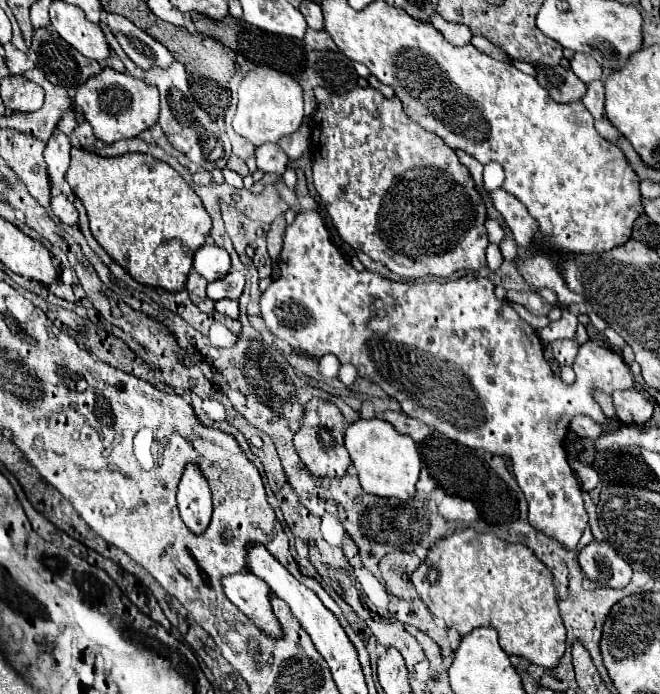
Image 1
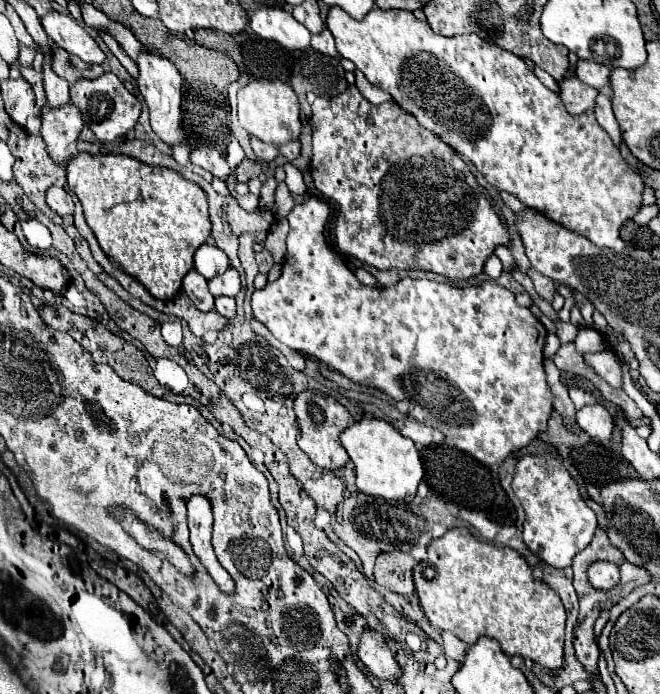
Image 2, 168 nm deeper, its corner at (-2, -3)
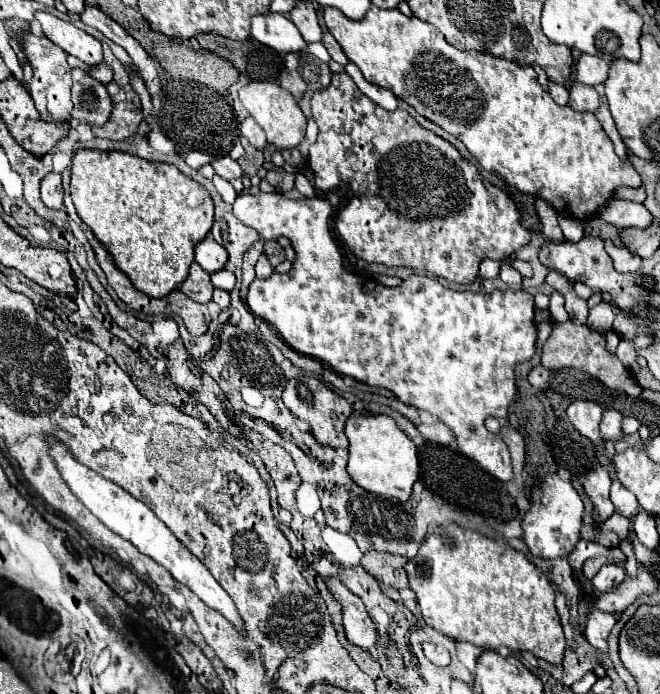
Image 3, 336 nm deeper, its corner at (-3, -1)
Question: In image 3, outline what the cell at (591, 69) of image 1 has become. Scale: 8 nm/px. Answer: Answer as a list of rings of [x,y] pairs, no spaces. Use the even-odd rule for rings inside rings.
[[[583,54],[577,62],[577,80],[581,84],[587,84],[587,86],[603,84],[607,80],[607,74],[609,74],[609,64],[603,62],[601,58]]]

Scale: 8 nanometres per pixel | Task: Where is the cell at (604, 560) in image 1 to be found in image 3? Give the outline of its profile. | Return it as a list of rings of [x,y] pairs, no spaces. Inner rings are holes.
[[[607,564],[607,566],[603,566],[603,568],[595,574],[595,578],[593,578],[591,582],[593,582],[595,590],[607,592],[611,586],[617,586],[623,578],[625,578],[625,570],[623,570],[623,568],[613,566],[613,564]]]

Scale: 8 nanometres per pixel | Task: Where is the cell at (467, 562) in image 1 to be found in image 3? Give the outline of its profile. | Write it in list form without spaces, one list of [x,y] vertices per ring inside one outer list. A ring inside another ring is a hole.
[[[447,524],[447,526],[441,526],[435,534],[431,534],[431,536],[425,538],[425,542],[423,542],[423,546],[419,548],[417,556],[407,562],[405,570],[407,570],[407,576],[409,576],[409,586],[411,586],[411,590],[417,594],[417,604],[419,604],[419,608],[421,608],[421,614],[423,614],[425,622],[427,622],[429,626],[433,626],[435,630],[447,634],[447,636],[453,638],[453,640],[471,642],[471,644],[475,644],[475,646],[479,646],[479,648],[497,650],[497,648],[505,646],[505,648],[509,648],[509,650],[529,650],[529,652],[533,652],[537,658],[543,658],[543,660],[547,660],[547,662],[551,662],[551,664],[557,664],[557,666],[561,664],[561,660],[563,660],[563,650],[565,650],[565,636],[563,636],[563,628],[561,628],[561,622],[559,622],[559,616],[557,616],[557,608],[555,608],[555,590],[553,590],[549,578],[547,578],[537,566],[533,566],[521,552],[517,552],[517,550],[513,550],[513,548],[505,548],[505,546],[501,546],[497,540],[487,538],[487,536],[481,536],[481,534],[475,532],[475,530],[465,530],[465,528],[457,526],[457,524]]]

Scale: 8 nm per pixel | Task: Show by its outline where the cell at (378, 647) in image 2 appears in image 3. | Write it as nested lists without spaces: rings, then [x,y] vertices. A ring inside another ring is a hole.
[[[325,578],[325,584],[343,606],[343,626],[347,640],[365,652],[373,652],[377,648],[377,630],[361,598],[349,592],[337,578]]]

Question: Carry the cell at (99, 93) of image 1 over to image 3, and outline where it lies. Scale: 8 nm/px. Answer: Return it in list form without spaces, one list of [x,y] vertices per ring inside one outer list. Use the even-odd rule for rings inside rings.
[[[73,70],[73,110],[75,120],[91,124],[91,126],[103,126],[109,122],[113,112],[113,98],[109,96],[105,84],[97,82],[83,70]]]

